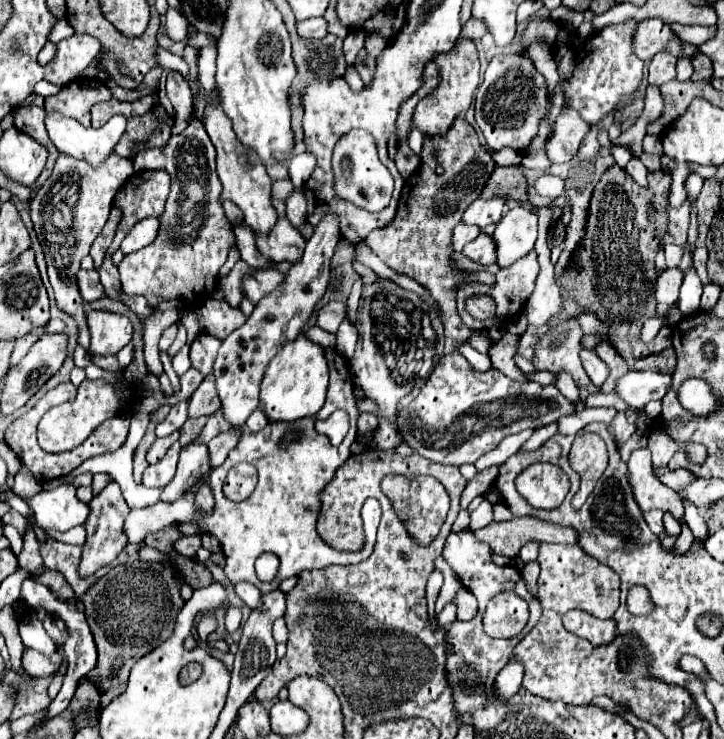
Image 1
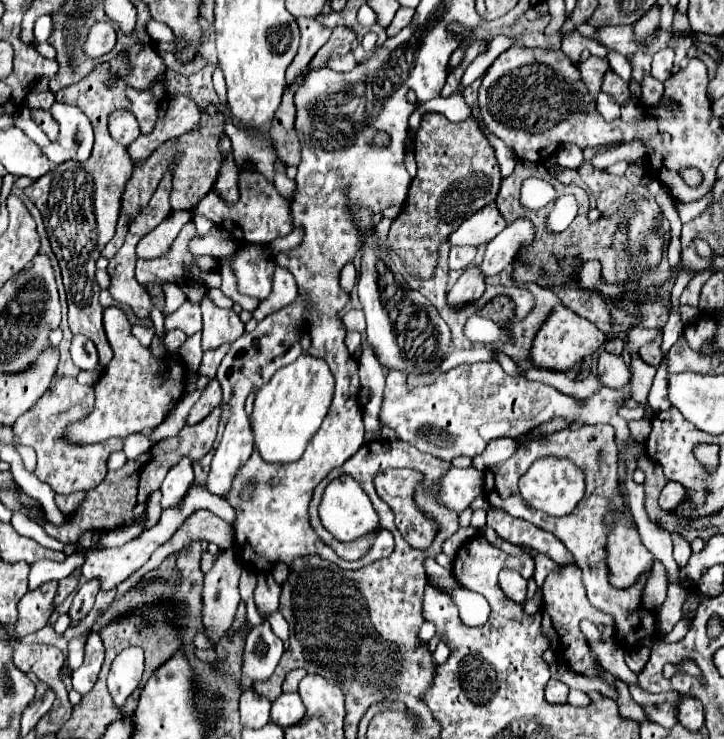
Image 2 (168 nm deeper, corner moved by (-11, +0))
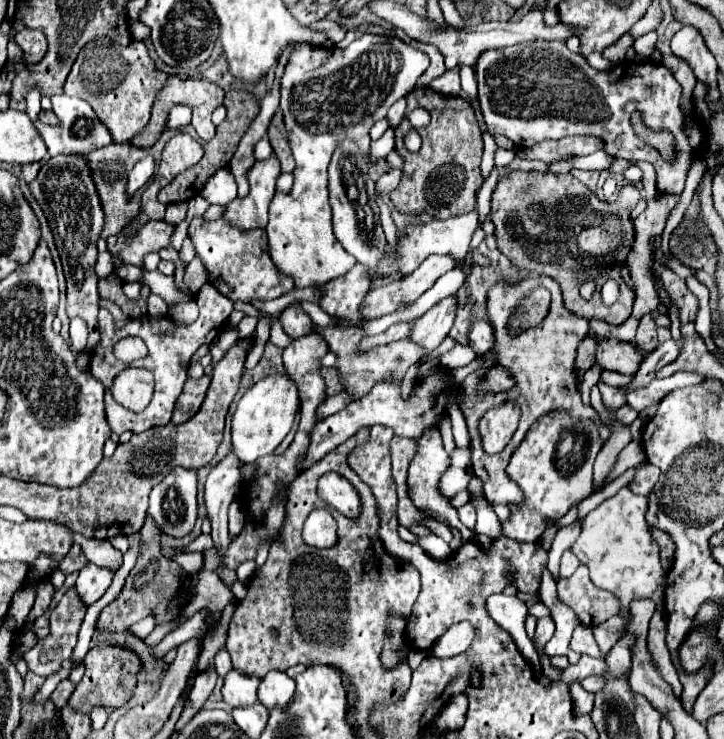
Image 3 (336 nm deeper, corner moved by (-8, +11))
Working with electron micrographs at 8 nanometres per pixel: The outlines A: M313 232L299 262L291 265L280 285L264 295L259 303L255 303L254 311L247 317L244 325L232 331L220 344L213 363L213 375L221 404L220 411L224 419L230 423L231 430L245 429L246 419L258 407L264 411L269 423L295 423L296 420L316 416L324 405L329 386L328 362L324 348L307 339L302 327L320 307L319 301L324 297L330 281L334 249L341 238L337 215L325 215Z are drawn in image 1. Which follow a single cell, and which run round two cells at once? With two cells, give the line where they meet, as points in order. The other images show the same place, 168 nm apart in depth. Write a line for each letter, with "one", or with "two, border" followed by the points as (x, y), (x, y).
A: two, border (303, 333), (295, 339), (286, 342), (267, 364), (258, 388), (259, 406)

